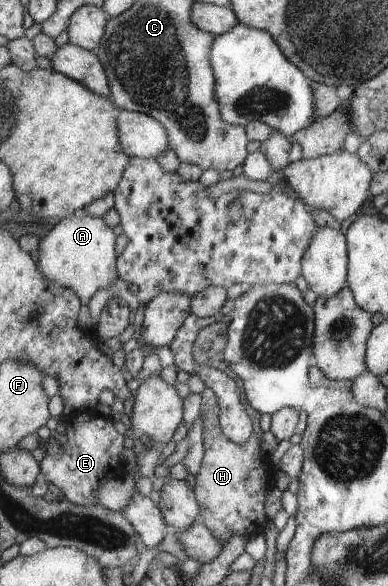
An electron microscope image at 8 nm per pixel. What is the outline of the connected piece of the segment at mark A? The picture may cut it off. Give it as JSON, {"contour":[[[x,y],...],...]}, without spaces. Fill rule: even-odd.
{"contour":[[[85,209],[62,218],[40,239],[37,266],[52,285],[75,292],[84,305],[98,289],[108,289],[116,281],[116,235],[102,218],[90,216]]]}

